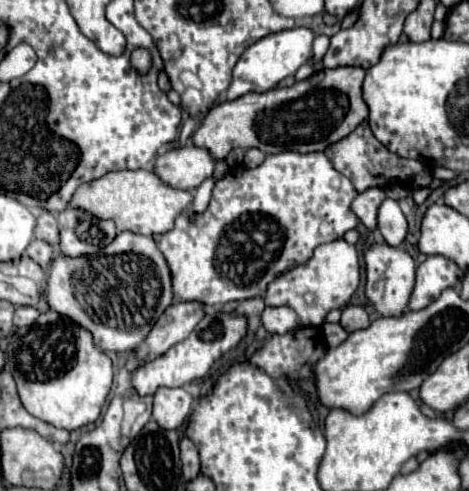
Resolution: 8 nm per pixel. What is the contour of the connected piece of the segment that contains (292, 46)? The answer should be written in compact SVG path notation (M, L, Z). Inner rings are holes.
M306 26L280 30L260 38L256 44L244 50L238 64L234 66L232 84L226 92L226 98L236 100L248 92L266 92L266 90L272 90L282 78L294 76L296 70L312 58L312 42L314 42L314 32Z

